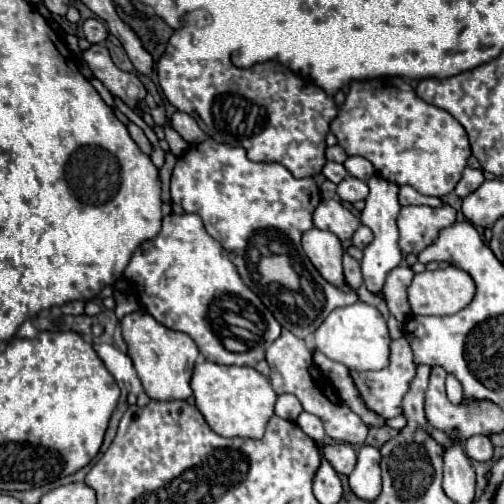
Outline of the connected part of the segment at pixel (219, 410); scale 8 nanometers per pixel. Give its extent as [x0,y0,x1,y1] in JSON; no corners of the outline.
[190,362,276,438]

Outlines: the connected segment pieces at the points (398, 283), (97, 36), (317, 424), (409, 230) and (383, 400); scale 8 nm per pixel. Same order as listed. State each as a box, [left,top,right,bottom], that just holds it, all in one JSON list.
[[382,266,414,324],[82,18,108,44],[296,412,326,442],[398,204,456,254],[350,338,416,410]]

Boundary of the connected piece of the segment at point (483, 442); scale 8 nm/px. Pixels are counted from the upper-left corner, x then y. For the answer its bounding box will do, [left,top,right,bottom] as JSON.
[464,436,494,462]

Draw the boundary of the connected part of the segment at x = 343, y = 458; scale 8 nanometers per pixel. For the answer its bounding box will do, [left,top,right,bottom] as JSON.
[322,444,356,476]

